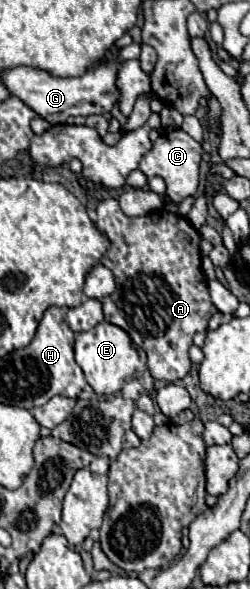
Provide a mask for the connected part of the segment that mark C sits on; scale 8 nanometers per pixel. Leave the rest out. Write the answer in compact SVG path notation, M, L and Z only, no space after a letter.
M171 130L163 132L153 150L143 156L139 170L145 172L147 178L161 176L167 182L167 196L175 202L181 202L187 196L195 196L197 186L199 186L199 162L201 162L201 144L195 142L189 134L183 130Z

